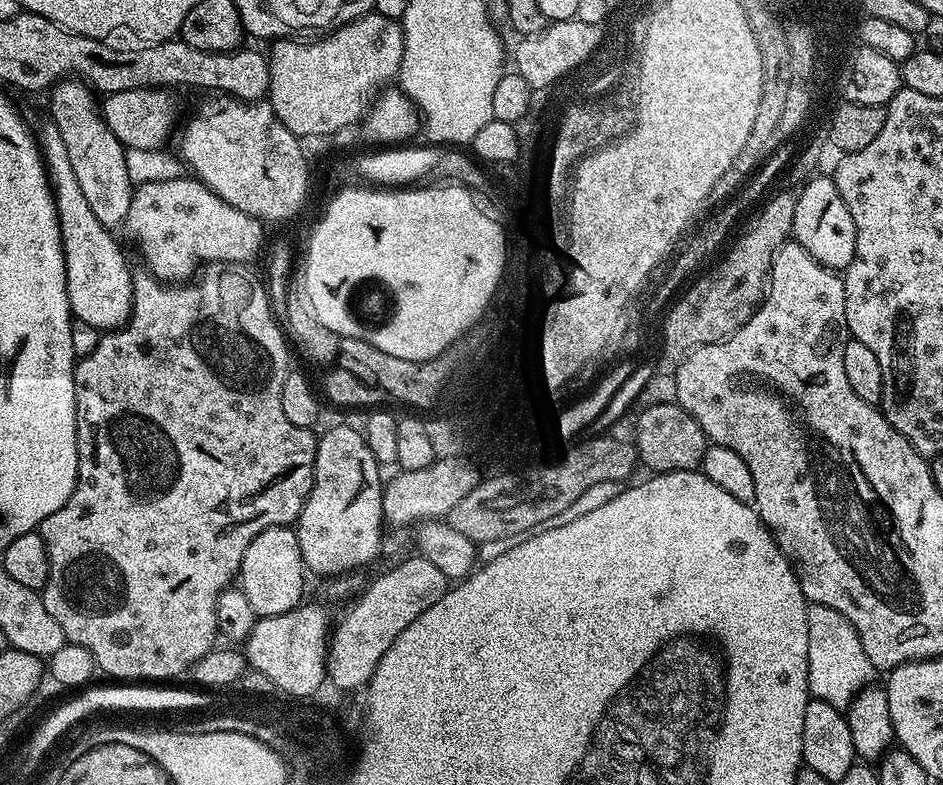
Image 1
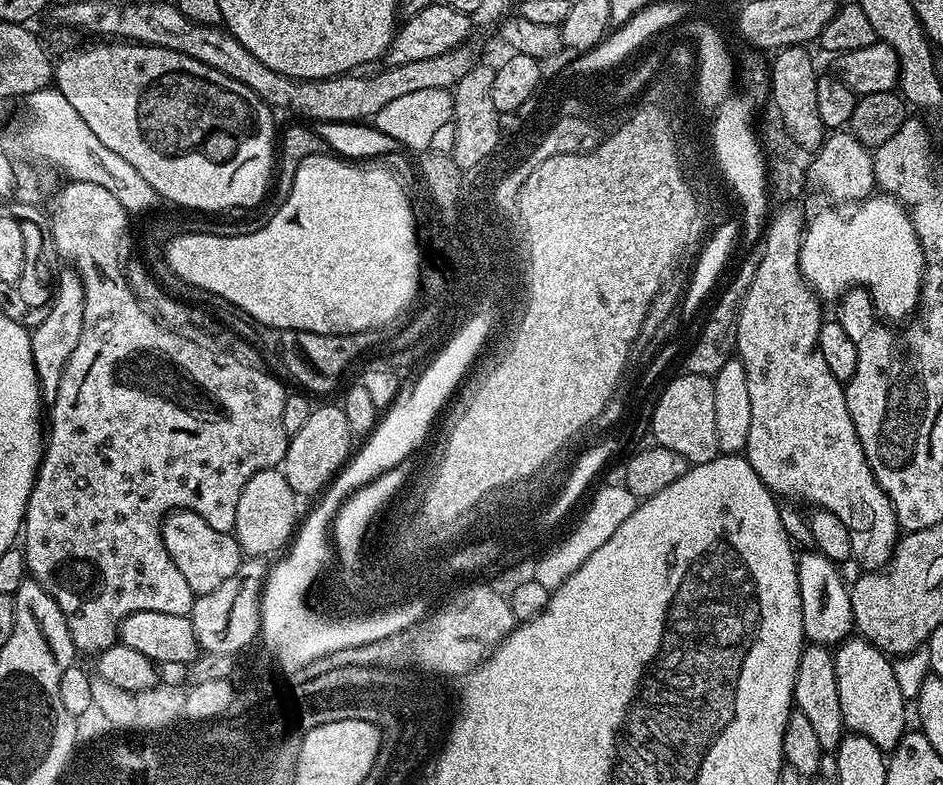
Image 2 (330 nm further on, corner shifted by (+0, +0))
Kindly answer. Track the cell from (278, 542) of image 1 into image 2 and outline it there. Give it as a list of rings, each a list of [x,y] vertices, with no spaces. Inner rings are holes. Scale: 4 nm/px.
[[[279,467],[267,468],[254,474],[250,482],[242,486],[242,494],[238,494],[234,535],[240,543],[241,553],[252,558],[268,558],[271,557],[271,552],[279,553],[291,541],[298,527],[296,503],[296,492],[290,486],[290,482],[286,482]]]

